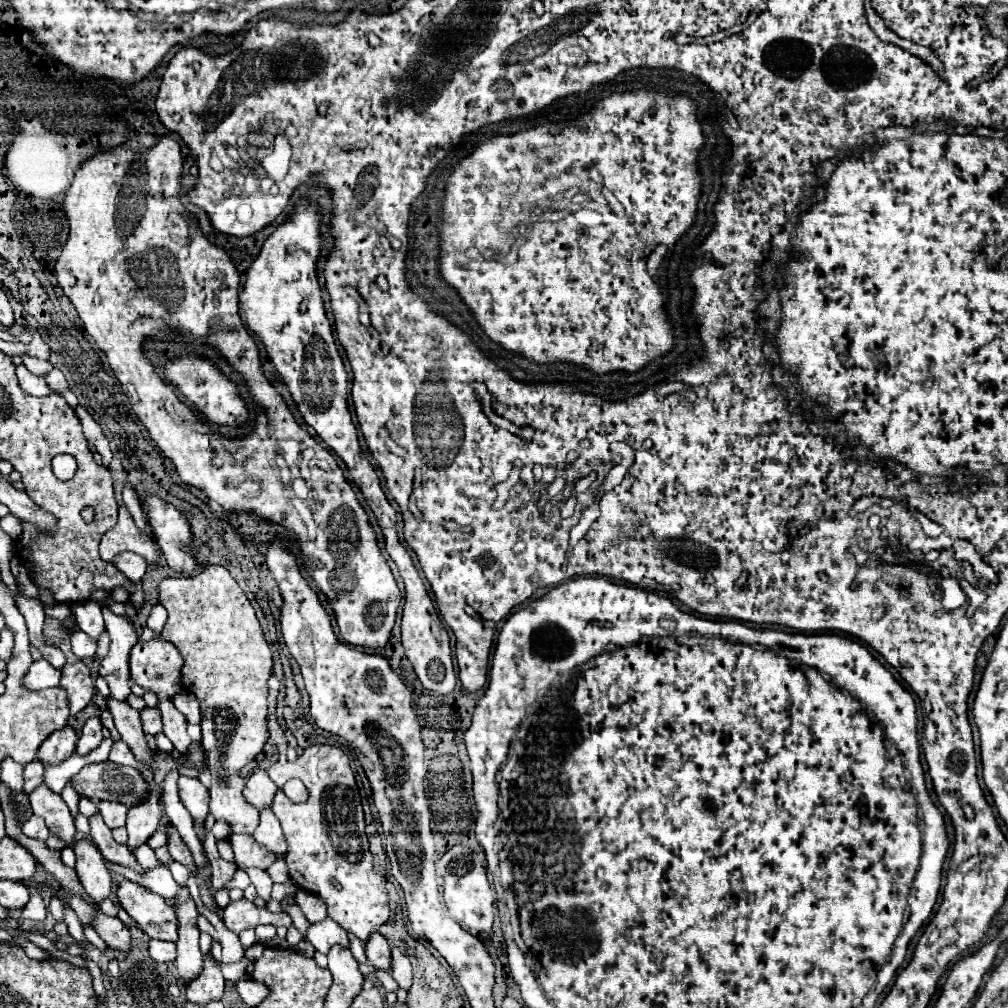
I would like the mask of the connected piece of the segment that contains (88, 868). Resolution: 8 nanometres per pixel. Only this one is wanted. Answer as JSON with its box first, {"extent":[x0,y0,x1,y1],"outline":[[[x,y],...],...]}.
{"extent":[74,840,112,902],"outline":[[[78,840],[74,844],[76,854],[76,872],[86,888],[86,892],[100,902],[102,898],[108,898],[112,892],[112,878],[106,868],[104,856],[100,856],[100,850],[90,840]]]}

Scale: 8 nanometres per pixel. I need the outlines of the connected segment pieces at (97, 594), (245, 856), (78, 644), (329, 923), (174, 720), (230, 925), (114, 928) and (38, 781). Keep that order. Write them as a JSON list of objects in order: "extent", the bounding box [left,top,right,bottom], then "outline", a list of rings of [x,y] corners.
[{"extent":[90,590,138,700],"outline":[[[94,590],[90,598],[100,604],[106,620],[106,630],[110,634],[110,650],[108,656],[102,660],[98,672],[108,682],[110,696],[116,700],[126,700],[126,696],[130,694],[130,668],[128,668],[130,650],[138,642],[136,628],[126,616],[118,616],[110,610],[110,606],[106,604],[110,592]]]},{"extent":[230,834,276,870],"outline":[[[236,834],[230,838],[230,844],[234,848],[234,862],[242,870],[246,870],[246,868],[268,868],[276,860],[276,856],[272,852],[268,852],[266,848],[258,846],[252,836]]]},{"extent":[70,632,96,660],"outline":[[[74,632],[74,636],[70,638],[72,642],[72,652],[84,660],[84,658],[92,658],[94,652],[96,652],[96,642],[90,638],[90,636],[84,636],[84,632]]]},{"extent":[306,918,350,954],"outline":[[[326,918],[318,924],[312,924],[308,934],[306,934],[306,940],[312,942],[312,946],[322,954],[328,954],[328,950],[336,944],[342,948],[350,946],[344,928],[340,928],[340,924],[336,924],[332,918]]]},{"extent":[158,698,190,752],"outline":[[[164,698],[158,702],[158,710],[162,714],[162,722],[164,722],[164,734],[170,738],[170,742],[174,744],[174,748],[178,752],[188,752],[190,746],[190,736],[186,732],[186,716],[180,714],[176,710],[176,706],[172,704],[172,700]]]},{"extent":[224,898,292,934],"outline":[[[242,898],[238,902],[230,902],[224,908],[224,924],[226,924],[228,930],[238,934],[244,928],[254,928],[258,924],[274,924],[274,926],[290,928],[292,926],[292,918],[286,912],[270,914],[268,910],[256,908],[254,902]]]},{"extent":[94,910,130,950],"outline":[[[98,910],[98,918],[94,920],[94,930],[98,936],[114,950],[128,950],[130,948],[130,932],[124,922],[120,922],[116,916],[108,916]]]},{"extent":[24,760,44,794],"outline":[[[32,760],[24,768],[24,792],[30,794],[34,788],[44,784],[44,766],[38,760]]]}]

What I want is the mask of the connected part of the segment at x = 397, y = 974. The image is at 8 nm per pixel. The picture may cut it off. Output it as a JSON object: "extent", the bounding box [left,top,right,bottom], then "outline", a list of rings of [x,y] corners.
{"extent":[392,948,412,990],"outline":[[[392,948],[392,976],[394,980],[398,982],[400,988],[408,990],[412,986],[412,966],[410,966],[410,960],[398,950],[398,948]]]}

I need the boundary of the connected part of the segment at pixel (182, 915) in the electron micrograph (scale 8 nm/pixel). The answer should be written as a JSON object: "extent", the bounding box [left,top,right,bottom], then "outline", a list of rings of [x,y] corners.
{"extent":[176,888,204,984],"outline":[[[182,888],[178,894],[178,906],[176,906],[176,914],[178,914],[178,942],[176,942],[176,968],[178,968],[178,976],[184,980],[184,984],[192,982],[194,978],[198,978],[202,974],[202,966],[204,966],[204,956],[198,948],[198,926],[196,926],[196,904],[188,892],[188,888]]]}

